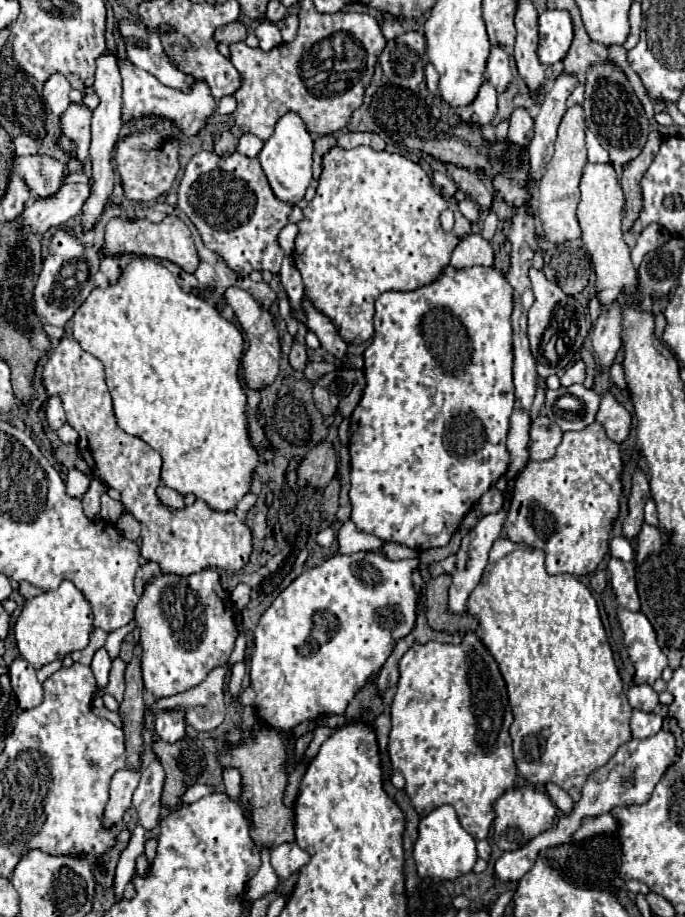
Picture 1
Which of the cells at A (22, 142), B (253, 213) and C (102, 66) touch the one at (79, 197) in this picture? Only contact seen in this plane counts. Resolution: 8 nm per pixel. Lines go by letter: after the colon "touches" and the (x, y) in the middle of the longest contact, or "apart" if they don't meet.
A: apart
B: apart
C: touches (86, 199)

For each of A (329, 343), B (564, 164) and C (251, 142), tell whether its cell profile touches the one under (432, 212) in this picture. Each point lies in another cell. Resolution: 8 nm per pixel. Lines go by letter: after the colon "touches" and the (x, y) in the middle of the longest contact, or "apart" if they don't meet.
A: touches (327, 317)
B: apart
C: apart

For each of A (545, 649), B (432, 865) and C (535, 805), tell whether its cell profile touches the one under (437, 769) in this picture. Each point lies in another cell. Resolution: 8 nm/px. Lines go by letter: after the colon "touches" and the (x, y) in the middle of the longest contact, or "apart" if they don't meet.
A: touches (507, 695)
B: touches (457, 817)
C: touches (494, 809)

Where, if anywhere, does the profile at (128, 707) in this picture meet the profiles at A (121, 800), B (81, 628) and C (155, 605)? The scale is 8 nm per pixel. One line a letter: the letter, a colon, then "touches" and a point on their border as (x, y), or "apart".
A: touches (133, 768)
B: apart
C: touches (140, 668)

